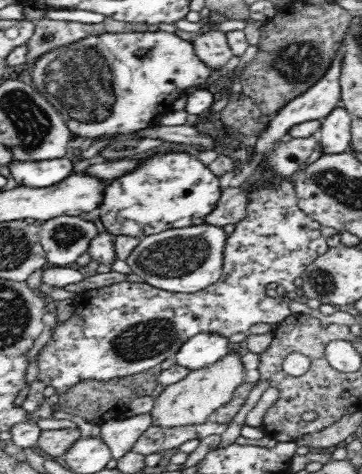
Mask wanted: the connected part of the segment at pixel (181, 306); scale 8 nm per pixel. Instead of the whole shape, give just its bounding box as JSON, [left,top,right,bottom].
[35,58,341,396]

